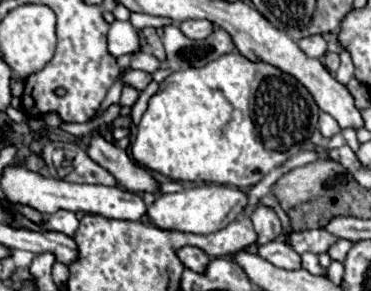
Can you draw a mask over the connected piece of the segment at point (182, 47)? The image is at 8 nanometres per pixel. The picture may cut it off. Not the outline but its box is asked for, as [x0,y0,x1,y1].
[163,25,235,69]

